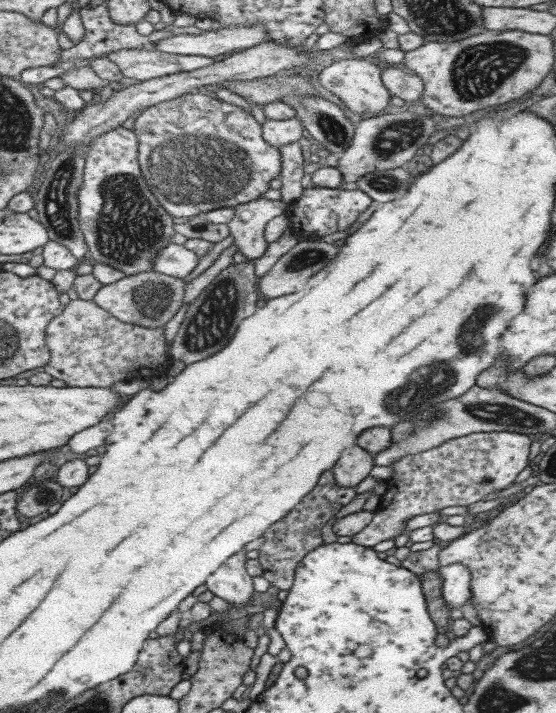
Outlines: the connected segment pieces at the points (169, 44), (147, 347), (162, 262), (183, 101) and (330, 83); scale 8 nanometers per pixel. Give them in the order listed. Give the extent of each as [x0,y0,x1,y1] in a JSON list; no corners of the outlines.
[[156,26,267,58],[44,300,170,388],[153,243,198,279],[133,93,282,218],[318,58,391,116]]

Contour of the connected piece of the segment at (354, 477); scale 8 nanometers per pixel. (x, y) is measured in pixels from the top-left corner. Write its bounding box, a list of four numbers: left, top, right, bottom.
[331,444,374,488]

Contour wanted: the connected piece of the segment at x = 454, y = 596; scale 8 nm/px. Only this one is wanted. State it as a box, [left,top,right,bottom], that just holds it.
[438,563,471,608]

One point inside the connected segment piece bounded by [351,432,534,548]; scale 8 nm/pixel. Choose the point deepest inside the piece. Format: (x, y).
(459, 472)

